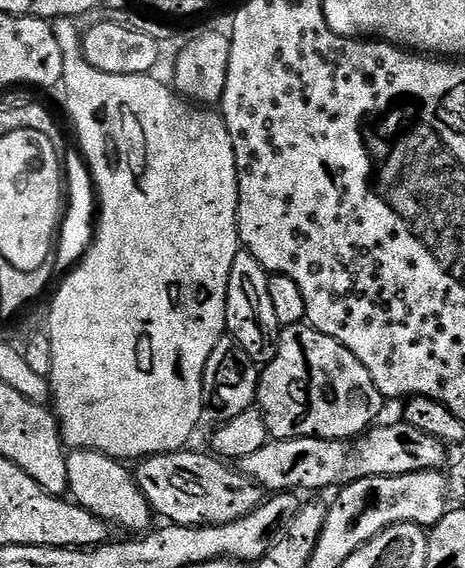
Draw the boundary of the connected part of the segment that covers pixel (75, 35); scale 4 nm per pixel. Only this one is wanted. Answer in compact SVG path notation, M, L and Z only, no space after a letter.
M61 18L52 24L58 46L62 46L62 89L68 112L72 115L72 124L76 127L76 136L80 139L80 148L84 151L81 152L83 159L89 160L92 168L96 168L96 176L100 176L100 188L104 188L104 204L108 204L108 208L104 208L104 232L100 232L100 245L96 247L96 252L92 252L92 256L88 256L88 264L84 264L84 268L80 268L72 280L68 280L68 288L55 289L56 297L48 312L46 331L52 351L51 403L56 404L54 415L69 449L91 448L94 452L101 452L121 462L139 462L148 456L187 449L188 439L195 434L200 419L206 413L204 371L206 362L210 362L210 350L214 350L214 346L218 346L218 342L226 335L224 323L230 266L234 266L234 258L242 251L238 226L240 195L236 159L223 115L181 98L169 85L168 89L162 81L155 80L155 75L102 74L84 57L82 28L76 24L79 23L72 18Z

